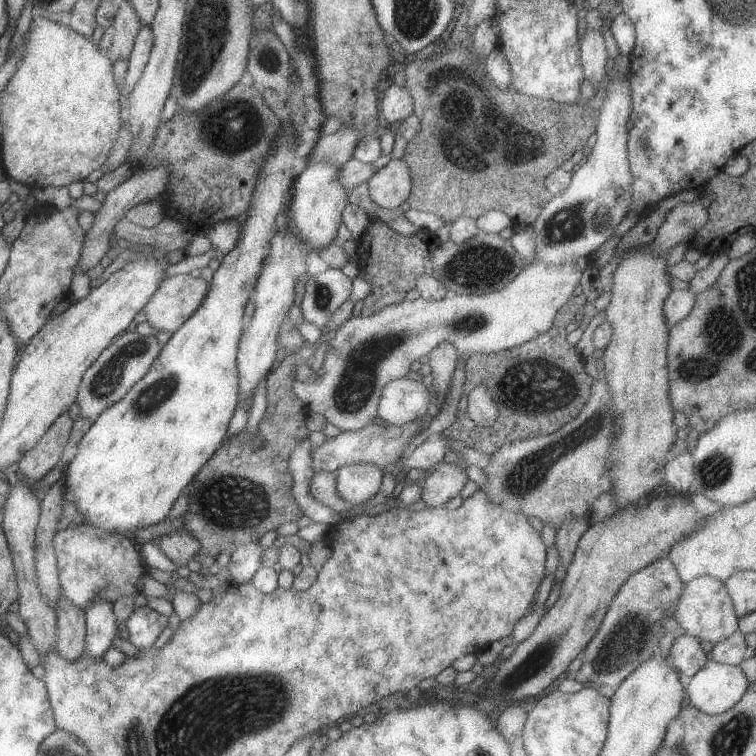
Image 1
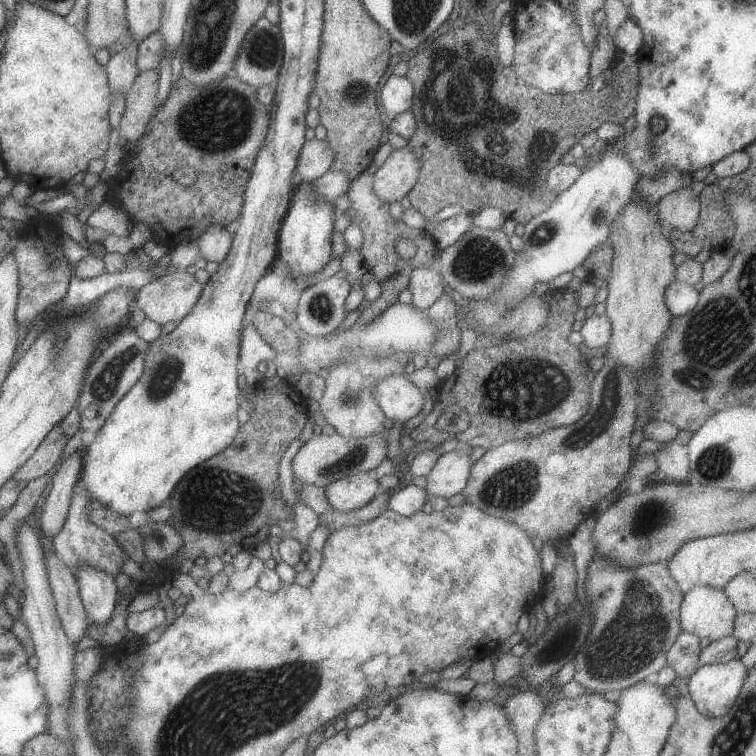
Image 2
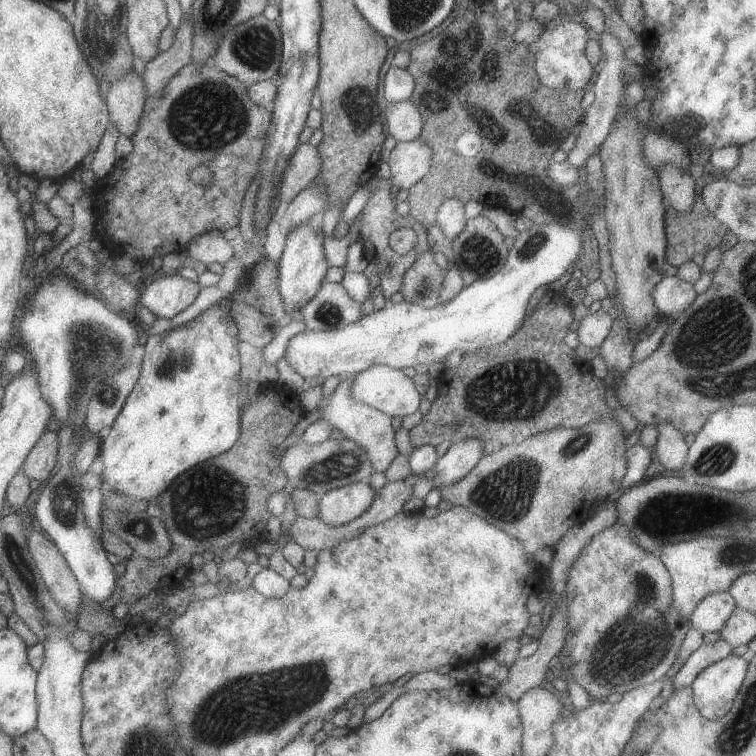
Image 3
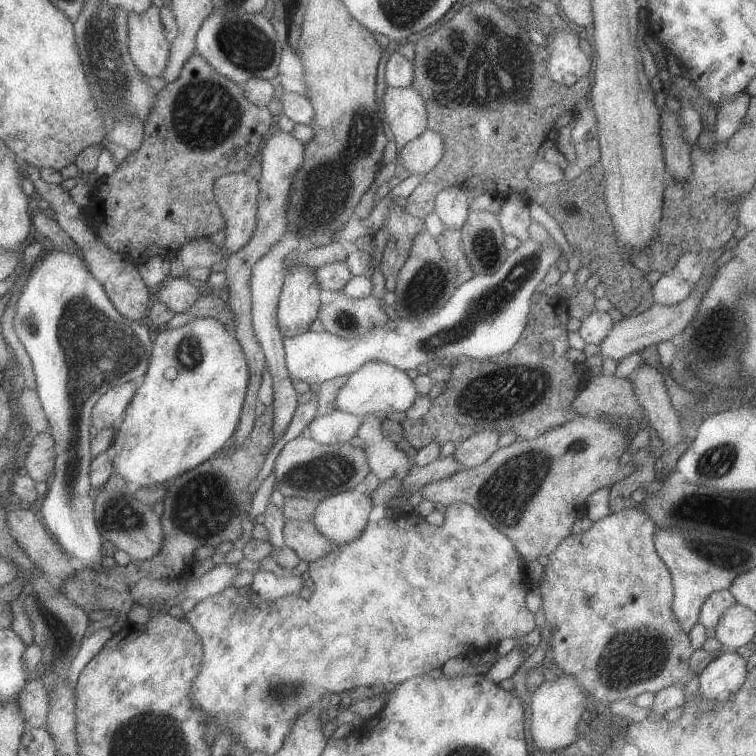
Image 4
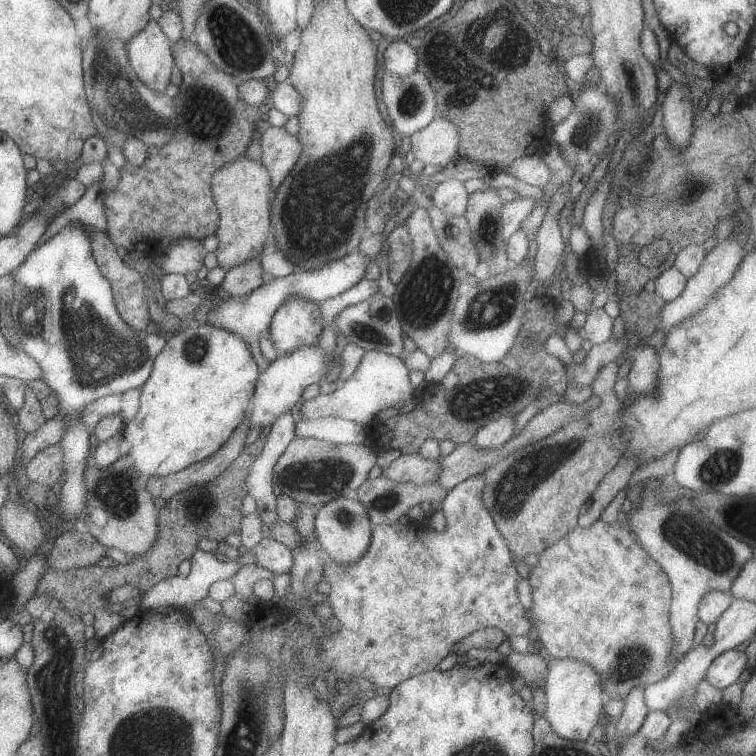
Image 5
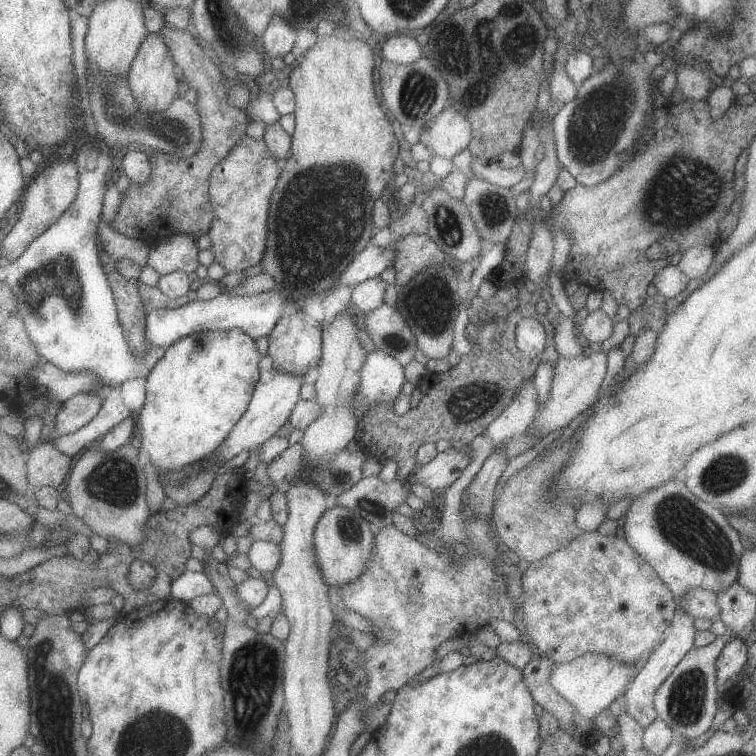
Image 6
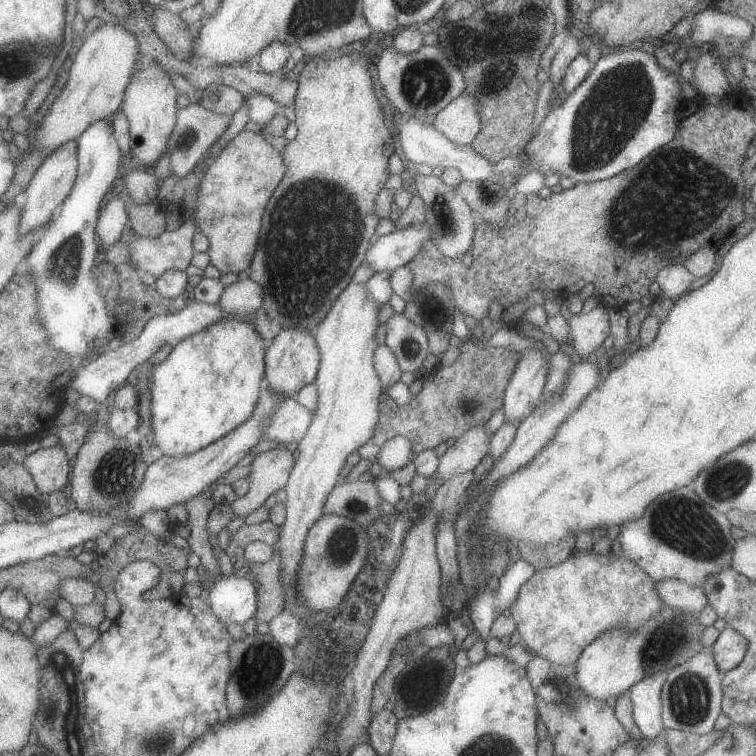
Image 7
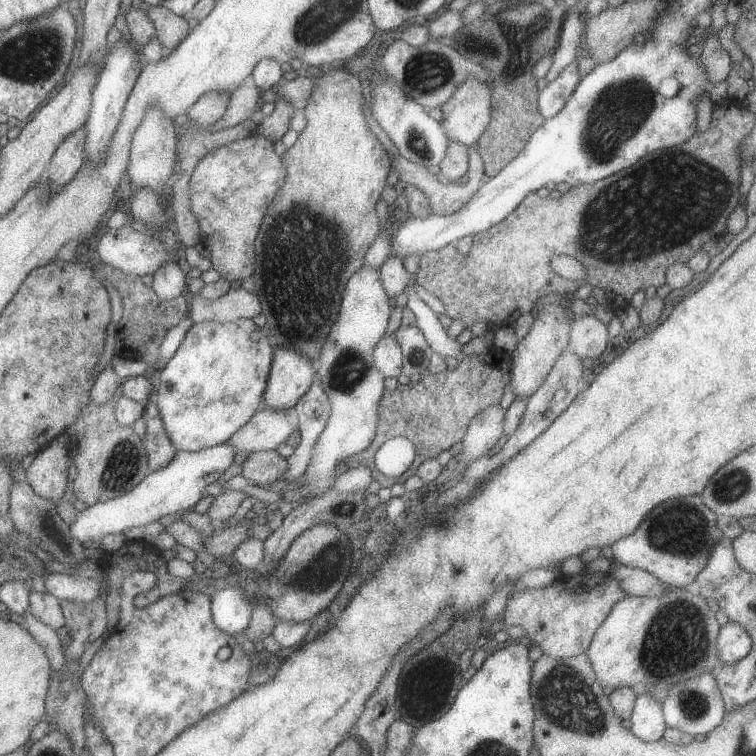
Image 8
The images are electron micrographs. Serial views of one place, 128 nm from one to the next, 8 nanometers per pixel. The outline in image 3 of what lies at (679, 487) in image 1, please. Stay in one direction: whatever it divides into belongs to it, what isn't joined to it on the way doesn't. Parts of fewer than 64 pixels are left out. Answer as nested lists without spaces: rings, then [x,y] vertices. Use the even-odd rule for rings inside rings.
[[[660,422],[656,428],[658,428],[658,440],[655,446],[657,459],[669,471],[680,472],[686,464],[689,452],[684,435],[670,422]]]

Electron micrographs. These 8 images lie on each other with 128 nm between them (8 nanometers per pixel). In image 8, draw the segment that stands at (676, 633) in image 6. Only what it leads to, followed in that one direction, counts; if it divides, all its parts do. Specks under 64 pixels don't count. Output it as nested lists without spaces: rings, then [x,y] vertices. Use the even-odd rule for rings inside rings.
[[[648,692],[636,694],[634,709],[630,716],[630,730],[644,742],[657,742],[663,739],[667,725],[660,702],[650,698]]]

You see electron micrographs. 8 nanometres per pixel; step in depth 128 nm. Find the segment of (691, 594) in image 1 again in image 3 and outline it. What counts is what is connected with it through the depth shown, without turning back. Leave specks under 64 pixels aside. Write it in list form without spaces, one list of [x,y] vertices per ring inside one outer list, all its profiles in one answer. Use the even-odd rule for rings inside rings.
[[[728,591],[714,592],[704,596],[692,610],[688,622],[702,634],[721,632],[726,620],[737,608]]]

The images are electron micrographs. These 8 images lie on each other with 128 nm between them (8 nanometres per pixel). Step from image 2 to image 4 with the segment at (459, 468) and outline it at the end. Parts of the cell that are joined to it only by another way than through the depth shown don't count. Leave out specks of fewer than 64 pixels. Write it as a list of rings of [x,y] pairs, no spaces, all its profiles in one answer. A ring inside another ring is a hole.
[[[492,431],[478,432],[457,444],[454,452],[456,464],[460,464],[464,469],[472,469],[483,464],[499,450],[498,440],[501,435]]]

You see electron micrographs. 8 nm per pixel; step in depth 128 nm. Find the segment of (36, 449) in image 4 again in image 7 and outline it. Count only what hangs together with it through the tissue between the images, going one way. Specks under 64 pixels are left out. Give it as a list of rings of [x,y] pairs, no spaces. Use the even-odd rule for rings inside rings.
[[[63,446],[40,448],[26,456],[23,462],[30,472],[38,491],[43,495],[61,492],[70,480],[72,461]]]

